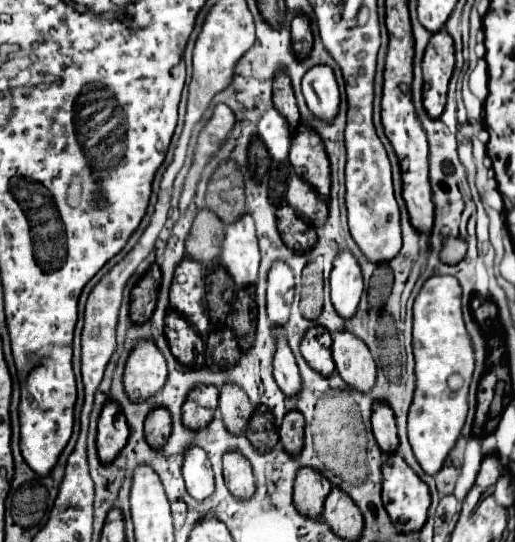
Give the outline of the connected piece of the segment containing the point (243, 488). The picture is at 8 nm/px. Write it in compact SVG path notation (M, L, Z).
M227 453L223 457L223 475L225 485L233 497L249 501L255 495L255 477L251 473L249 461L239 453Z

